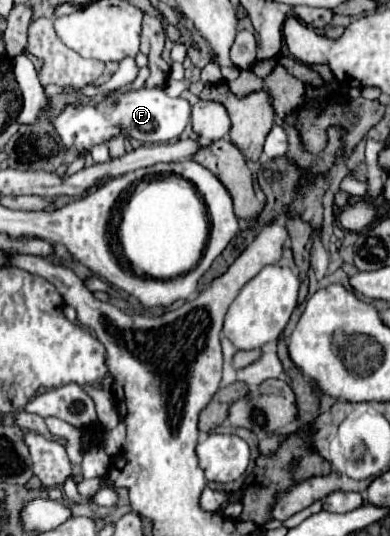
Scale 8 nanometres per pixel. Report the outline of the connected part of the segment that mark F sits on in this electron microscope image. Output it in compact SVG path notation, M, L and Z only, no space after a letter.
M138 89L134 93L116 91L98 105L68 105L60 115L52 117L52 121L56 121L56 129L64 145L82 151L92 149L94 145L108 141L118 133L126 133L128 137L134 137L144 145L174 141L182 135L184 127L190 125L190 113L192 105L182 97L172 99L162 89Z

